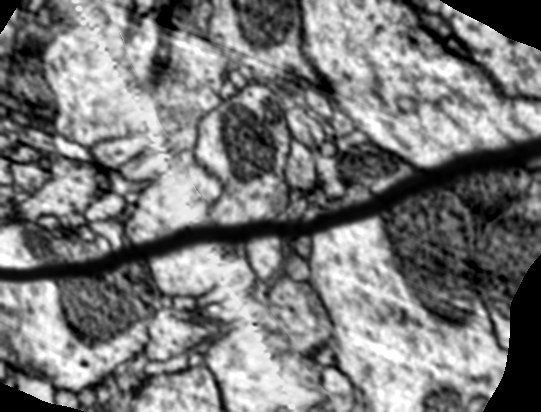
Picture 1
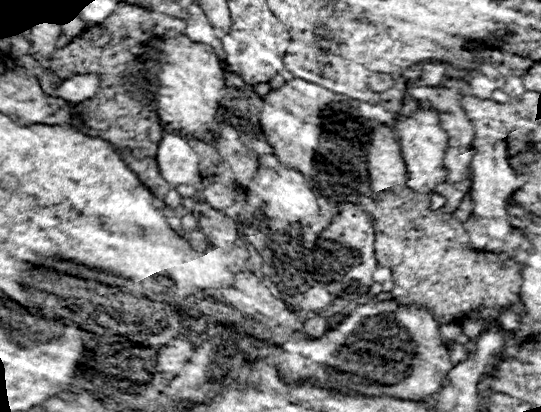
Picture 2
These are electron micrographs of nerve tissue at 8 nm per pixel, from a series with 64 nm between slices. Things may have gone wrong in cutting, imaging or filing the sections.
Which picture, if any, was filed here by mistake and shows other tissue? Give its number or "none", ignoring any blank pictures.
none

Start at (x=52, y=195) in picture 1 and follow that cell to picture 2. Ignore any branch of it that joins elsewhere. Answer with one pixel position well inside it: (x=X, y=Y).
(x=494, y=121)

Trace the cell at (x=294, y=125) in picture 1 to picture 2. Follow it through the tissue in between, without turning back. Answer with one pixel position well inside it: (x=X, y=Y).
(x=319, y=298)

